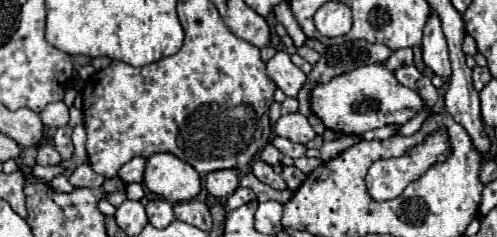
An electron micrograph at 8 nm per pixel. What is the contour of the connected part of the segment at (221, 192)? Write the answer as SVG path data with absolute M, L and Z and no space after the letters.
M217 170L217 172L211 172L211 174L205 176L205 180L207 180L209 194L213 194L217 198L231 196L237 190L237 186L239 186L239 178L237 178L235 170Z

